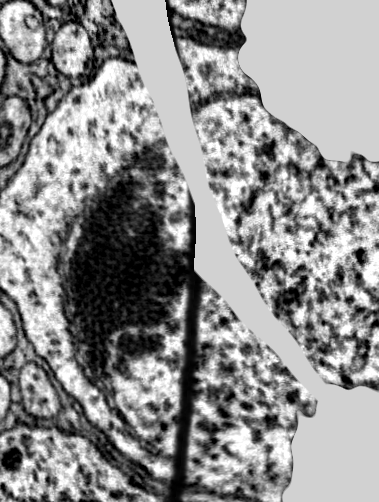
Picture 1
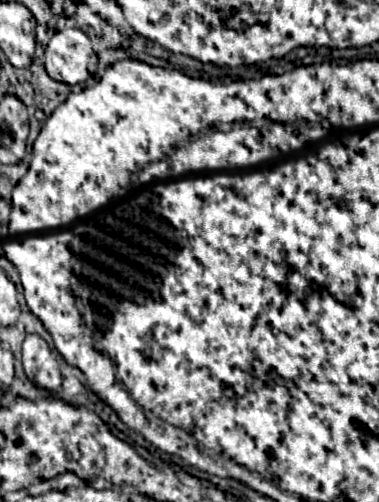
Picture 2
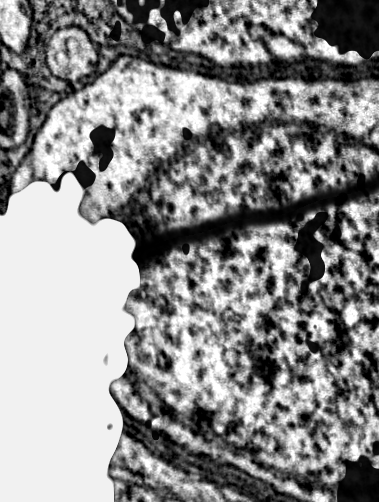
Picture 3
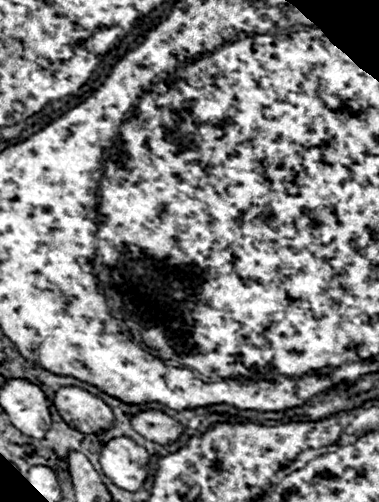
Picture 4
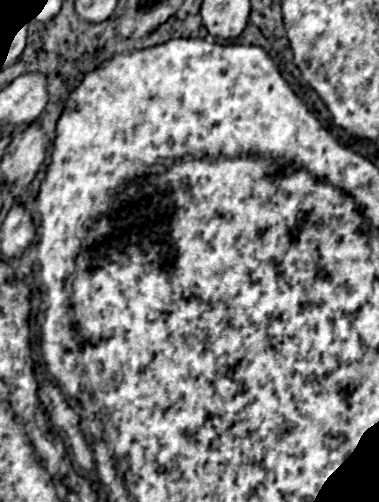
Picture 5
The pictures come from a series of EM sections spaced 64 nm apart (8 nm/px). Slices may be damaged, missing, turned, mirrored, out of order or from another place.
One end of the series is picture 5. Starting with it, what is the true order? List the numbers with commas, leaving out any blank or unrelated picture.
5, 4, 3, 2, 1

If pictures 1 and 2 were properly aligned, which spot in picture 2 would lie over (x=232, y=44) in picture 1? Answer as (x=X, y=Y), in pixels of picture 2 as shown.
(x=232, y=75)

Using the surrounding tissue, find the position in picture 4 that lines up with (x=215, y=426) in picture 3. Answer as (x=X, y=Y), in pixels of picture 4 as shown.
(x=345, y=362)

